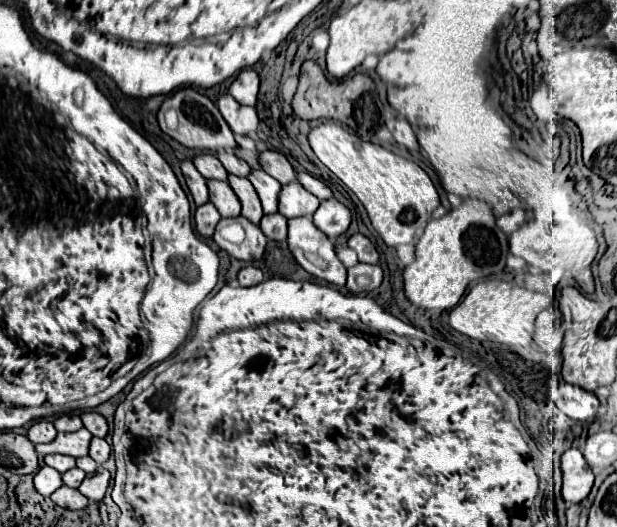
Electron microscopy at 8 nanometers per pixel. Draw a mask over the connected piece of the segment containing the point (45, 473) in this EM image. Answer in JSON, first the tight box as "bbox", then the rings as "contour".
{"bbox":[34,466,62,496],"contour":[[[42,466],[38,468],[38,472],[34,474],[34,488],[42,494],[42,496],[50,496],[54,490],[58,490],[62,486],[62,476],[52,470],[50,466]]]}

